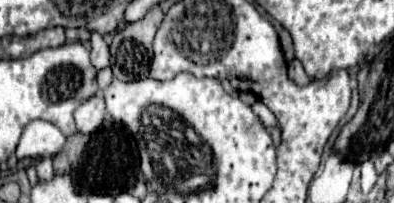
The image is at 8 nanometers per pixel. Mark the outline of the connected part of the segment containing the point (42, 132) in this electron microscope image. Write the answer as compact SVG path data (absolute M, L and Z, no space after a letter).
M35 121L29 123L21 135L21 141L17 145L17 157L57 157L63 151L65 135L47 121Z

